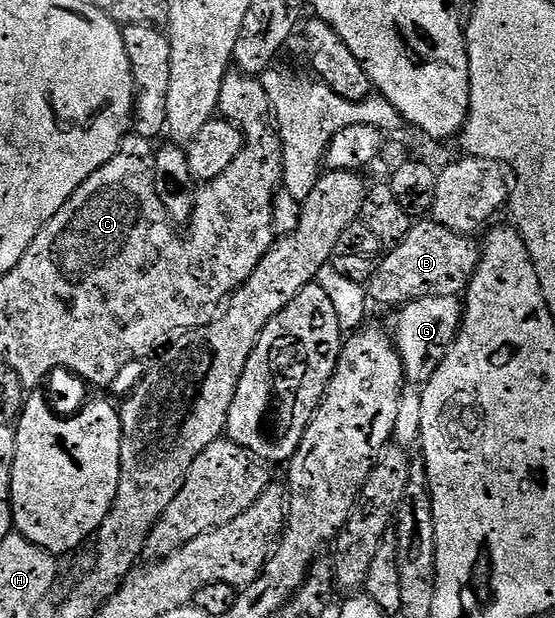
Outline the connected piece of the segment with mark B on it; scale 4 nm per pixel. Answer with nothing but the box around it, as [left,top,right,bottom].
[368,218,481,308]

